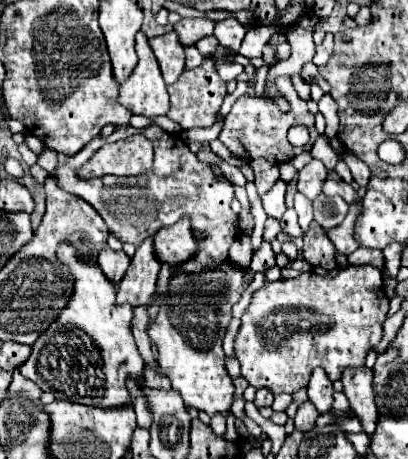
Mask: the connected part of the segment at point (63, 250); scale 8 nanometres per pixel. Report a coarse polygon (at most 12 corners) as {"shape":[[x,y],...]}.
{"shape":[[74,244],[74,294],[20,372],[60,400],[128,404],[132,306]]}

